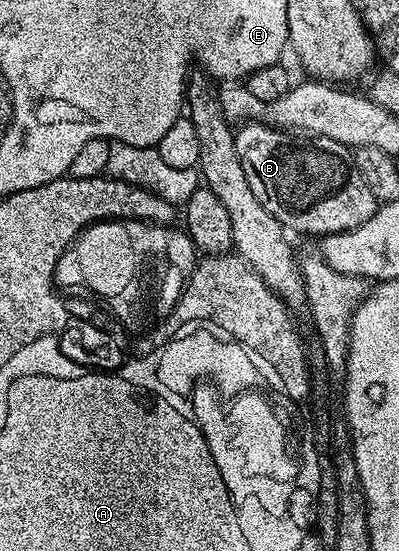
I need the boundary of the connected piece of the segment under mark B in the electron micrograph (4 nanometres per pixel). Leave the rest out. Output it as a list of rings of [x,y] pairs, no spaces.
[[[245,122],[236,129],[235,150],[239,150],[239,162],[243,162],[243,174],[247,174],[255,198],[290,233],[307,232],[320,238],[329,232],[351,230],[363,226],[378,210],[379,202],[363,174],[359,174],[353,152],[346,144]]]

